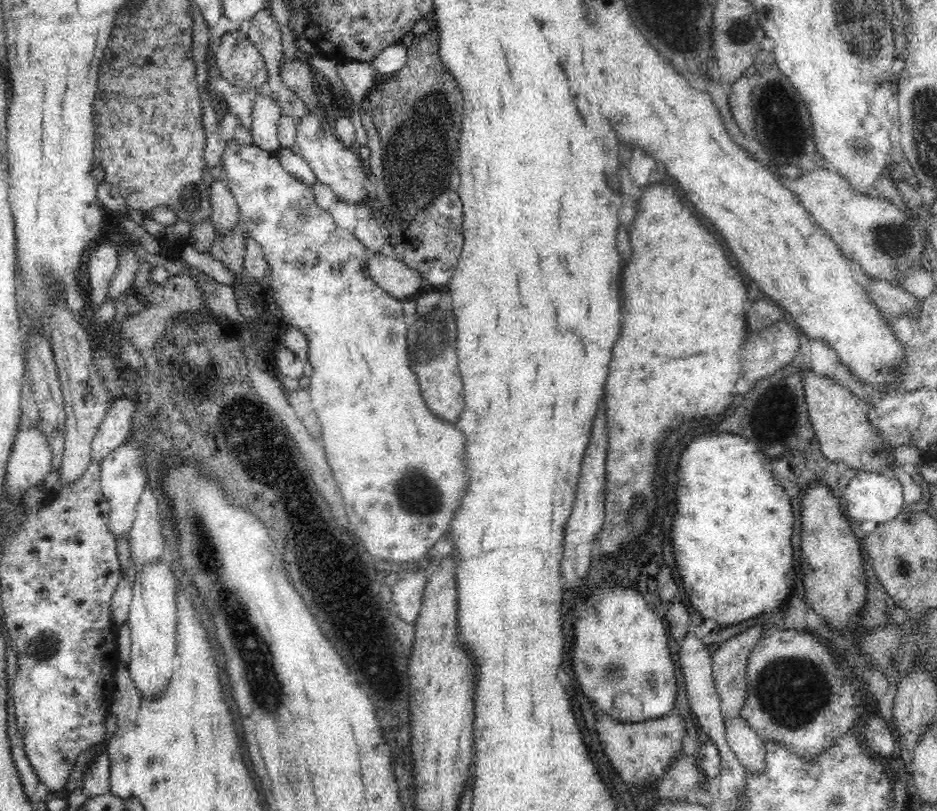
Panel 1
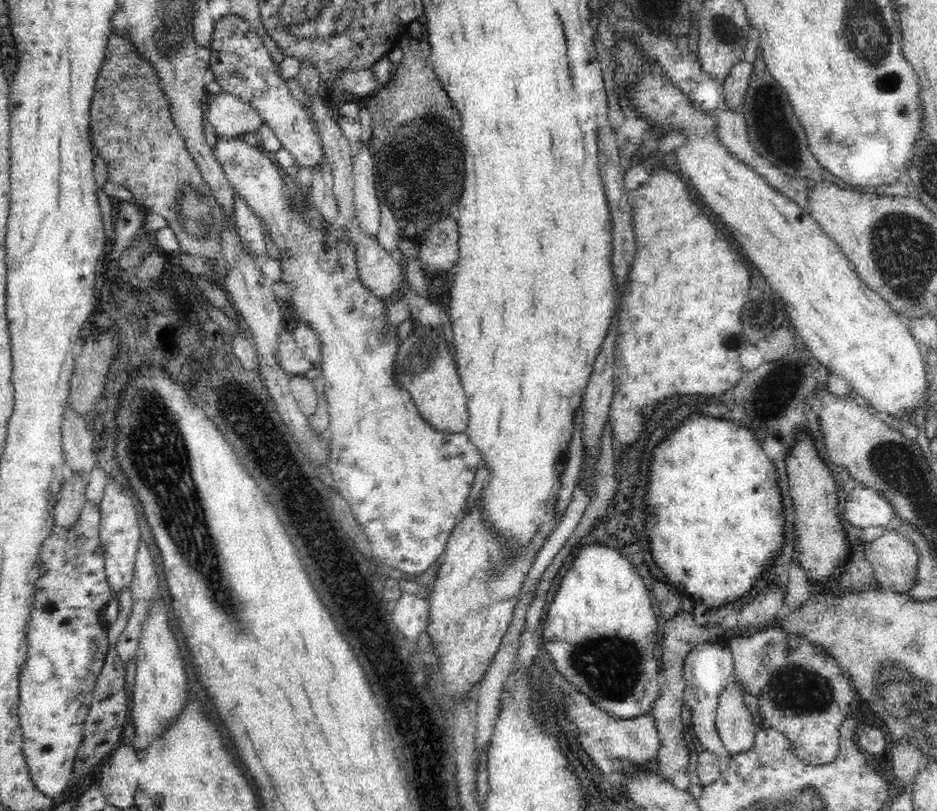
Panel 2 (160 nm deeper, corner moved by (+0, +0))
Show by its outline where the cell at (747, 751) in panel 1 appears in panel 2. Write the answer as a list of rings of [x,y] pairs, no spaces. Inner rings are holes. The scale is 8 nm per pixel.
[[[732,681],[720,693],[716,709],[716,728],[720,741],[729,753],[743,753],[752,750],[759,720],[744,705],[743,686]]]

